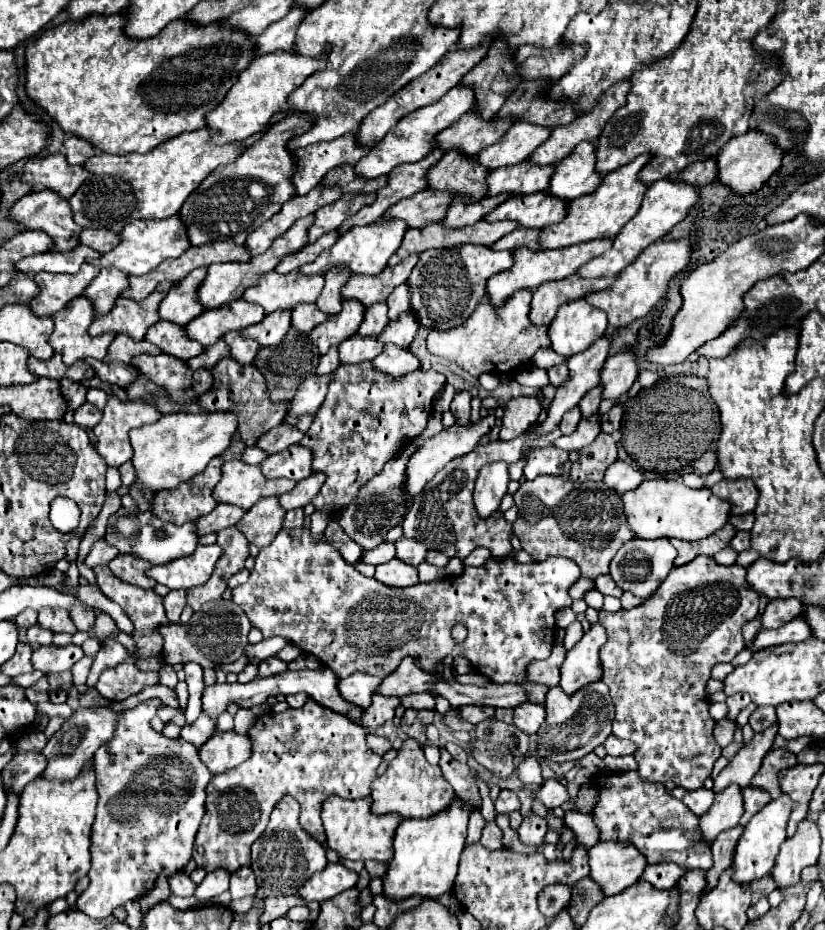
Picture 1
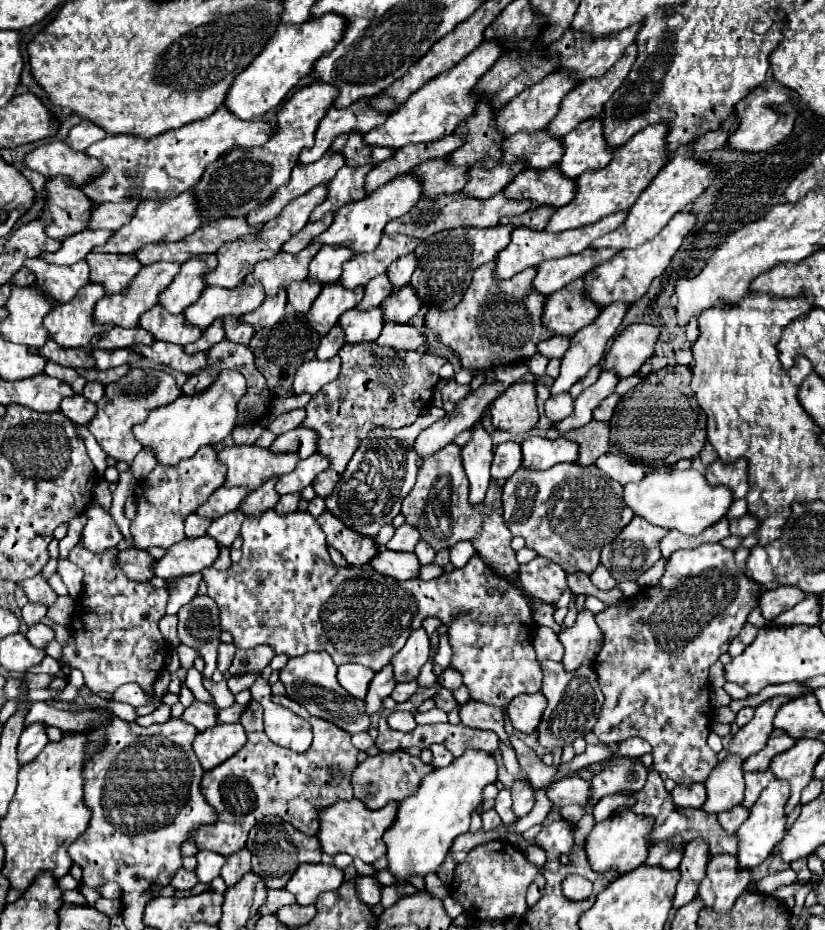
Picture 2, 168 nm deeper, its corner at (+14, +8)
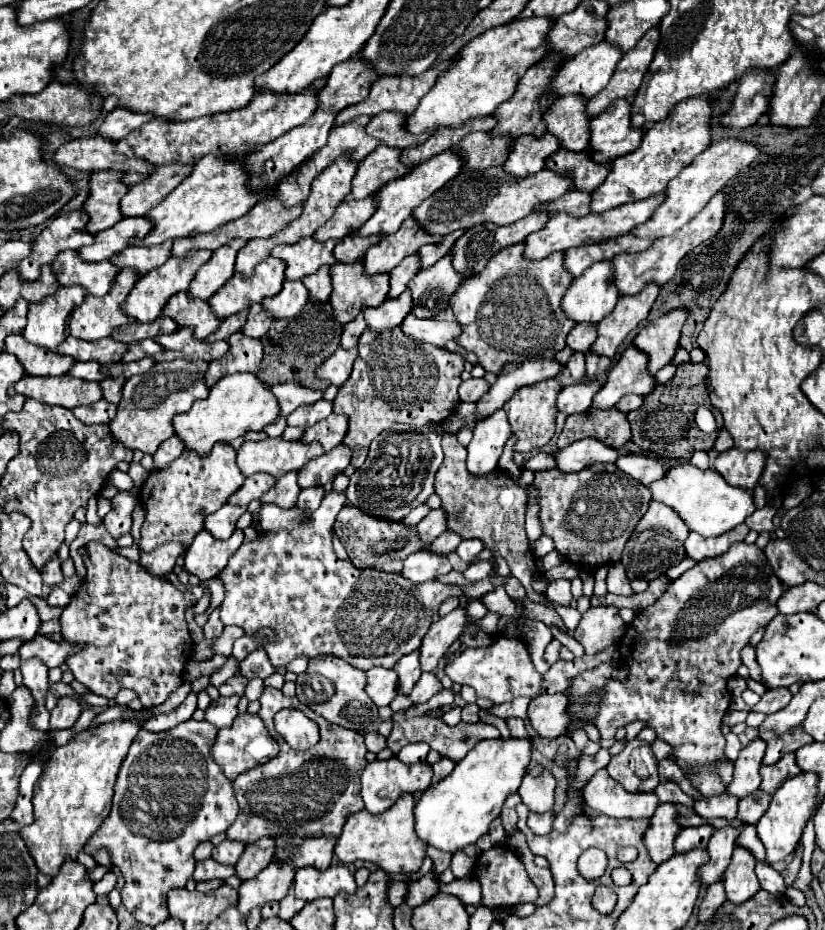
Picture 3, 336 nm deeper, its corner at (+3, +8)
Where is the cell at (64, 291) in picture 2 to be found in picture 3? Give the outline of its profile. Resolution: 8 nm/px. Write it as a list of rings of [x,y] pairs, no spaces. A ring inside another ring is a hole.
[[[75,250],[59,252],[51,268],[61,286],[83,286],[87,296],[105,296],[119,272],[109,260],[83,262],[77,258]]]

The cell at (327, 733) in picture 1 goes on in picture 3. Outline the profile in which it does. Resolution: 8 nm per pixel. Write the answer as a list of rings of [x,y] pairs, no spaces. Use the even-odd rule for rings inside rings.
[[[265,688],[259,702],[259,718],[265,722],[269,734],[279,740],[281,750],[275,758],[239,774],[233,780],[233,790],[241,814],[231,824],[231,828],[227,828],[227,838],[243,844],[253,844],[263,836],[279,836],[281,832],[301,838],[339,836],[345,818],[353,812],[363,810],[359,792],[359,770],[363,770],[367,764],[367,748],[363,744],[363,736],[355,730],[343,730],[335,724],[327,724],[323,716],[313,714],[313,720],[321,730],[321,740],[307,752],[295,752],[275,732],[273,716],[281,708],[303,710],[305,706],[297,698],[283,696],[283,692],[277,688]]]

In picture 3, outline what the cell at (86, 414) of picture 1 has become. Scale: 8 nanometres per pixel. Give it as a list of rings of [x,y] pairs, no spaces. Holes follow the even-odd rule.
[[[99,400],[89,406],[77,406],[73,414],[83,422],[83,424],[107,424],[111,418],[115,418],[117,406],[109,404],[105,400]]]

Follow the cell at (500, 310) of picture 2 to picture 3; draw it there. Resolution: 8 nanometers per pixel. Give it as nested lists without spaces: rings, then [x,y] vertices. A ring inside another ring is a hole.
[[[525,244],[499,250],[487,268],[467,278],[449,306],[461,324],[463,332],[455,338],[459,346],[473,352],[485,372],[499,374],[505,362],[515,360],[551,360],[565,348],[565,338],[575,326],[565,318],[559,302],[571,284],[571,274],[563,270],[563,254],[547,256],[547,260],[529,262],[523,260]],[[479,308],[481,308],[481,332],[479,332]]]

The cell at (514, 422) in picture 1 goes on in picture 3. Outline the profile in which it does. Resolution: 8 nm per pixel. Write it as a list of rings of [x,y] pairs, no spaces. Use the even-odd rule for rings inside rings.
[[[549,378],[549,380],[543,380],[539,384],[531,384],[531,386],[525,386],[525,388],[517,390],[515,396],[503,406],[503,410],[507,412],[507,418],[509,418],[511,430],[519,438],[515,450],[529,452],[533,448],[541,448],[543,444],[547,444],[553,438],[553,434],[555,434],[555,414],[557,414],[555,398],[557,398],[559,390],[561,390],[559,382]]]

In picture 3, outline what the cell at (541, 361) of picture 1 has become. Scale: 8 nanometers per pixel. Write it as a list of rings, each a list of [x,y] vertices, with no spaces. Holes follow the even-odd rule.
[[[577,324],[567,336],[567,346],[573,352],[587,352],[589,346],[595,342],[595,338],[597,338],[595,324],[591,324],[591,332],[589,332],[589,324]]]

